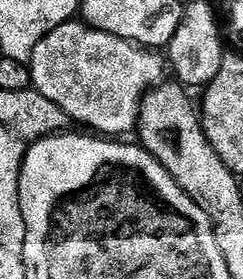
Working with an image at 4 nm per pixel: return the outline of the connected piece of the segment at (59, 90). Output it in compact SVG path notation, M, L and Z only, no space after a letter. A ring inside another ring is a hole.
M83 20L63 22L54 32L50 32L34 48L32 53L32 84L42 92L46 100L54 100L62 112L73 123L81 122L81 127L100 136L128 136L140 124L140 105L144 95L165 81L166 58L155 49L145 48L135 42L102 32L90 27Z

